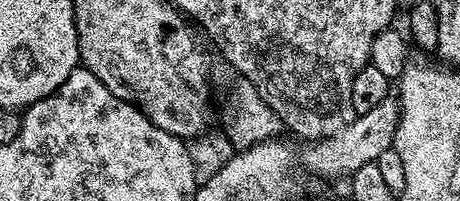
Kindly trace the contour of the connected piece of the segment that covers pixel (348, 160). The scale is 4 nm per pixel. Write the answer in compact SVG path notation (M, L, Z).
M393 95L386 96L368 114L354 116L336 135L313 141L302 156L303 162L318 176L350 177L360 166L377 162L384 150L394 147L399 111L399 101Z

